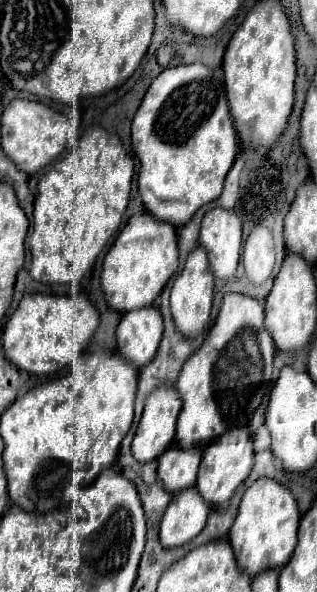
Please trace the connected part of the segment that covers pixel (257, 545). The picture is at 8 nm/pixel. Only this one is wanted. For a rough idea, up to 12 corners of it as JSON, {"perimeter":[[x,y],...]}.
{"perimeter":[[272,478],[244,492],[228,534],[240,570],[282,568],[300,508]]}

